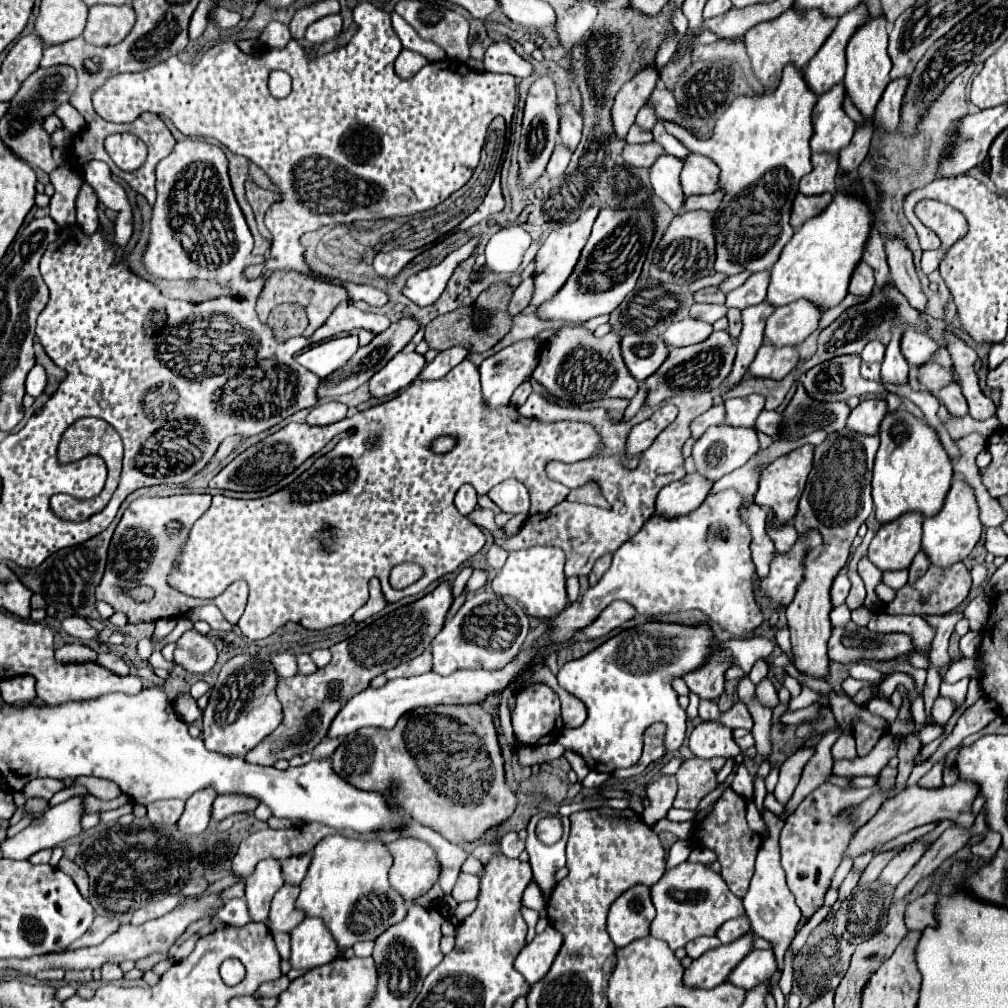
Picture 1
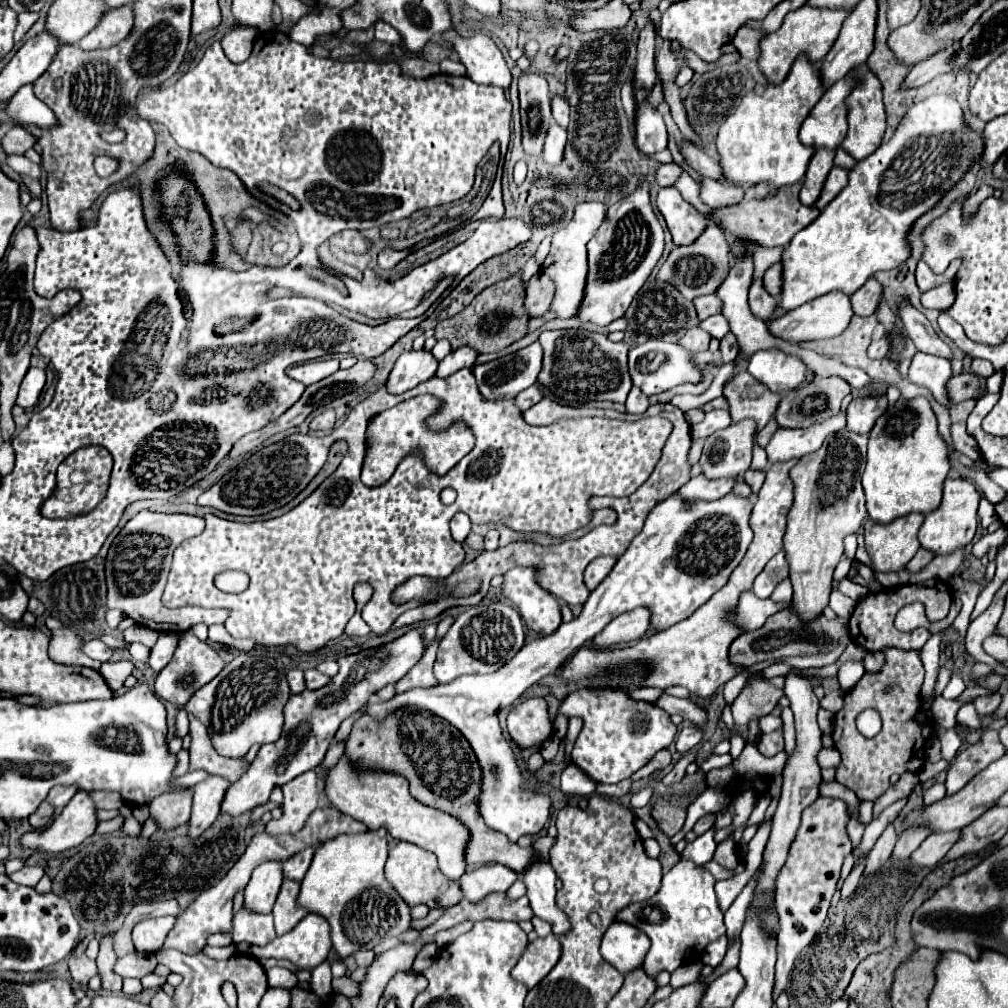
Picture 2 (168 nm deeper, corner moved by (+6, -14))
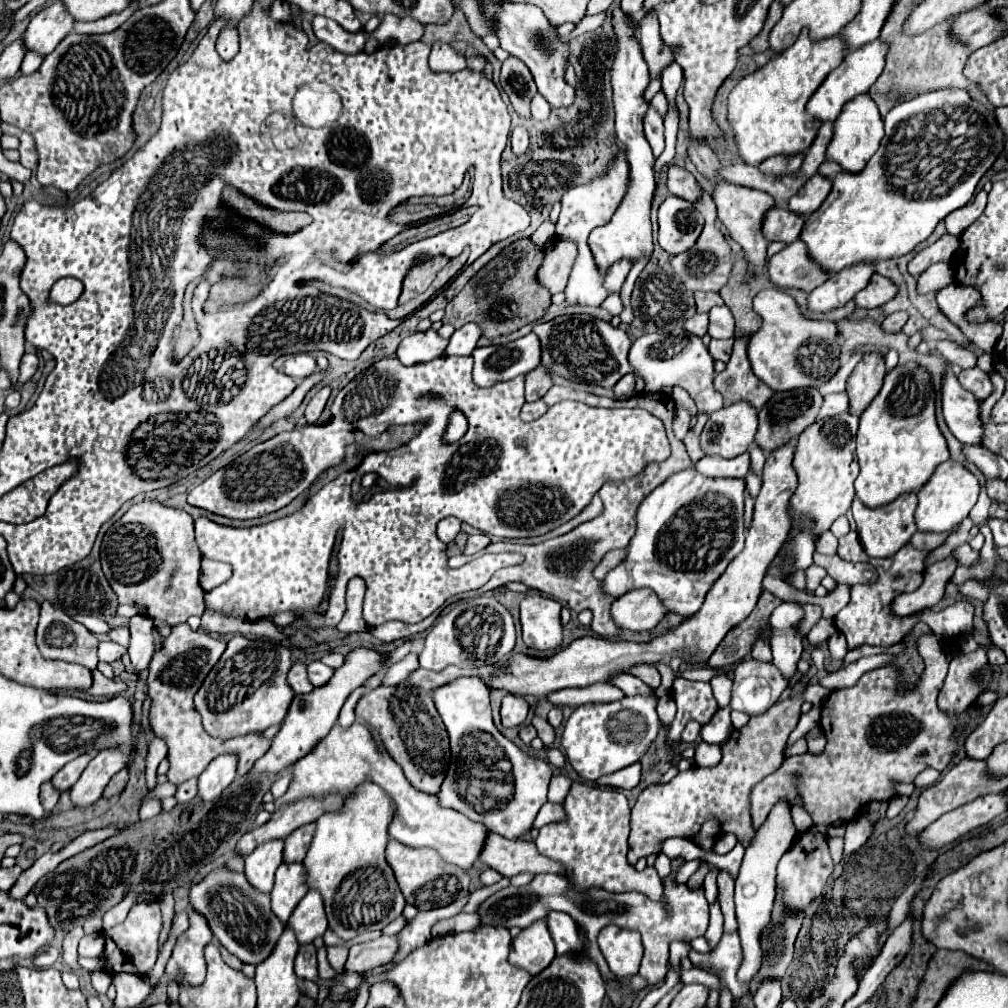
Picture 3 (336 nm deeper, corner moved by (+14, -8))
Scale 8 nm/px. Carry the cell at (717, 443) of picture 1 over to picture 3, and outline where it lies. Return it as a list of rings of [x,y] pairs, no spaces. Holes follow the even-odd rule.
[[[739,401],[709,415],[701,433],[701,449],[705,455],[719,455],[725,459],[737,457],[747,451],[755,433],[757,411],[749,403]]]

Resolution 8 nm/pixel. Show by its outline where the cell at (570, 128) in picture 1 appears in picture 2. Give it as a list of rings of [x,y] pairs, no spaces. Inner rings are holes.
[[[555,95],[551,101],[551,109],[553,109],[553,117],[559,125],[567,127],[569,123],[569,101],[563,95]]]

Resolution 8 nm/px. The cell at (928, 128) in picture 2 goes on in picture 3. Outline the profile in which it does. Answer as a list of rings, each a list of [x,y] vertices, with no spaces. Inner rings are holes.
[[[963,89],[927,91],[897,103],[885,117],[885,137],[879,151],[865,169],[861,173],[841,171],[823,205],[805,219],[799,239],[807,245],[811,261],[817,261],[821,271],[835,275],[857,263],[879,263],[911,253],[941,219],[971,201],[979,179],[1003,151],[1003,141],[993,109],[973,101]]]

